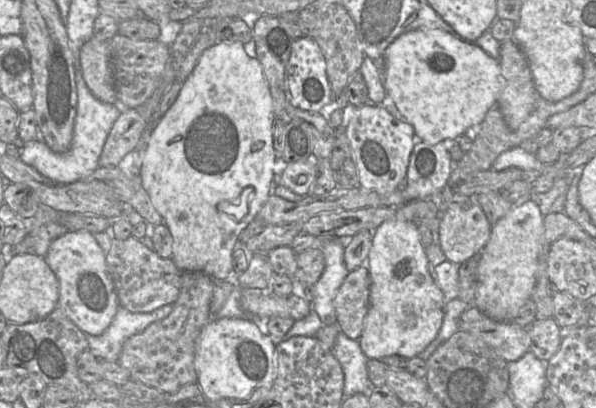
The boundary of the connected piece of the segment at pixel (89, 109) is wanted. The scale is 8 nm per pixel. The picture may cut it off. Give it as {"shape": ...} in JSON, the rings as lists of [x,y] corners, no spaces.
{"shape":[[[80,49],[78,50],[78,60],[74,60],[78,101],[73,137],[69,150],[64,153],[53,152],[38,133],[36,140],[24,144],[24,151],[20,156],[24,164],[34,168],[42,176],[61,184],[71,184],[82,180],[99,167],[99,157],[113,124],[121,114],[122,108],[114,104],[103,103],[91,93],[82,75],[79,54]]]}

